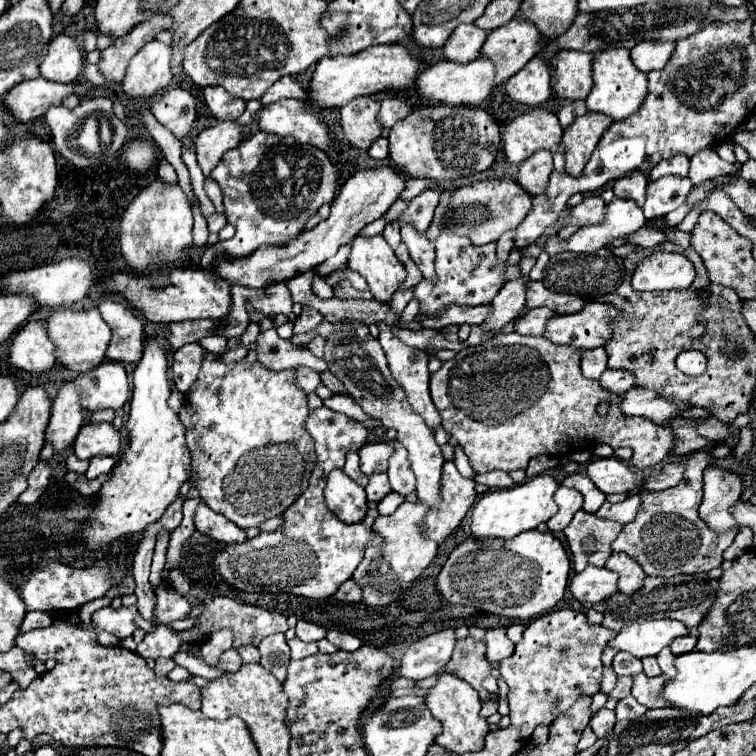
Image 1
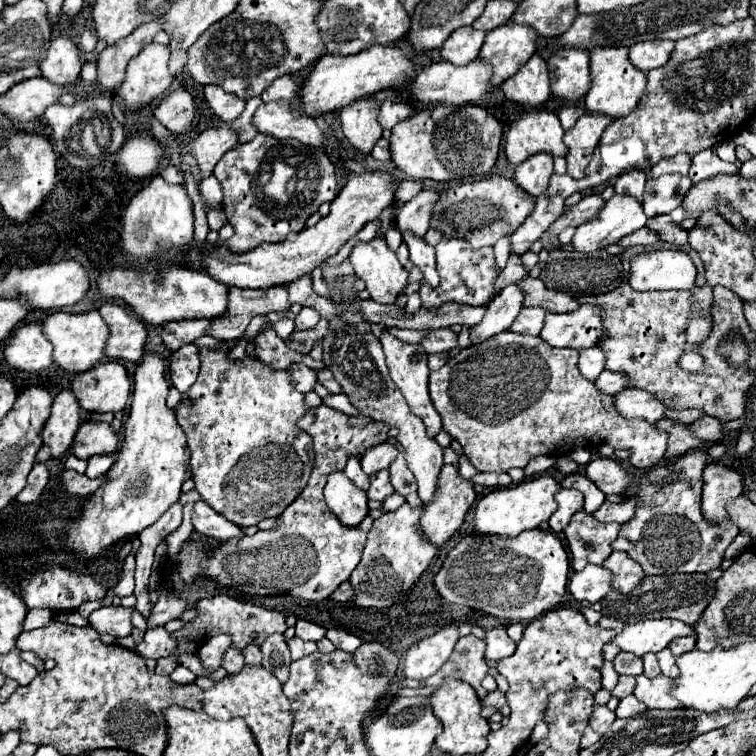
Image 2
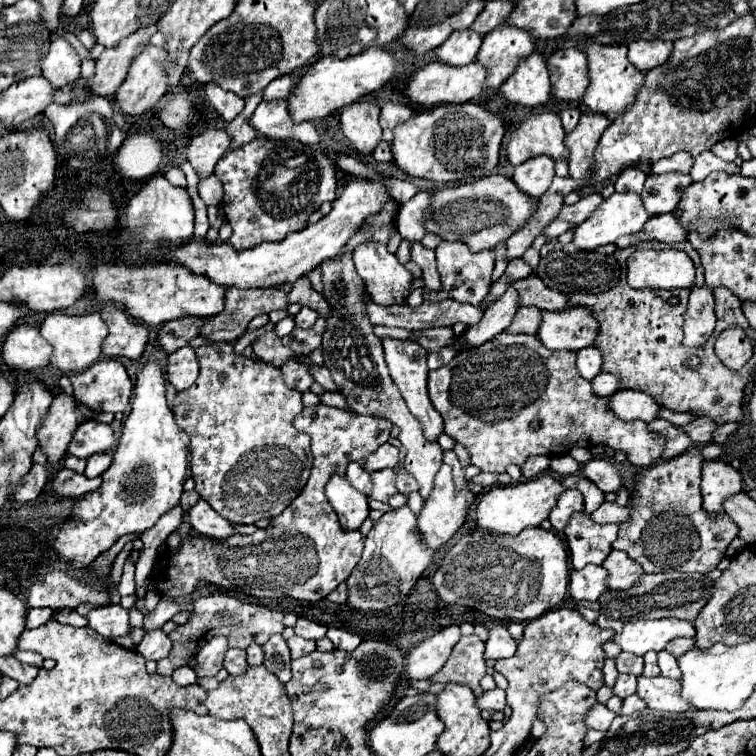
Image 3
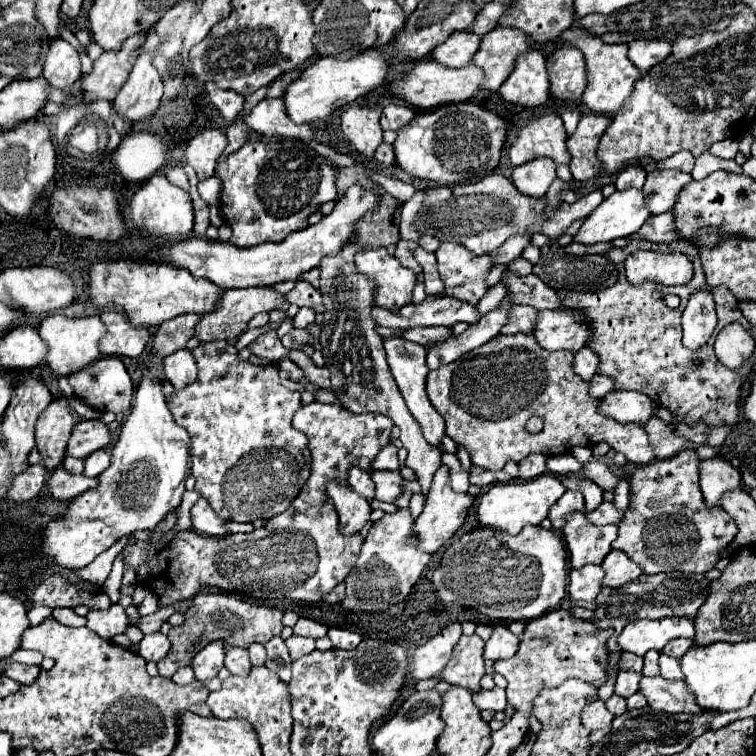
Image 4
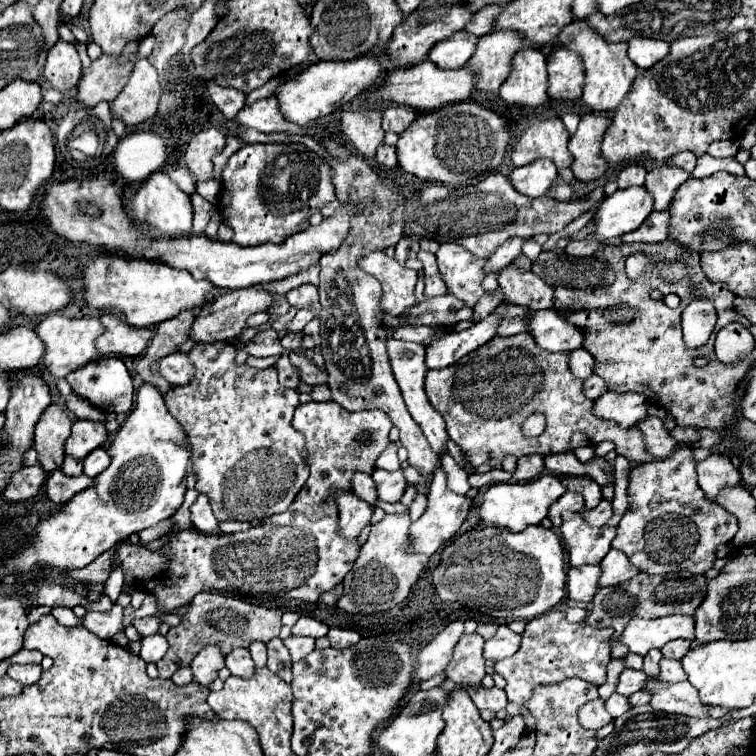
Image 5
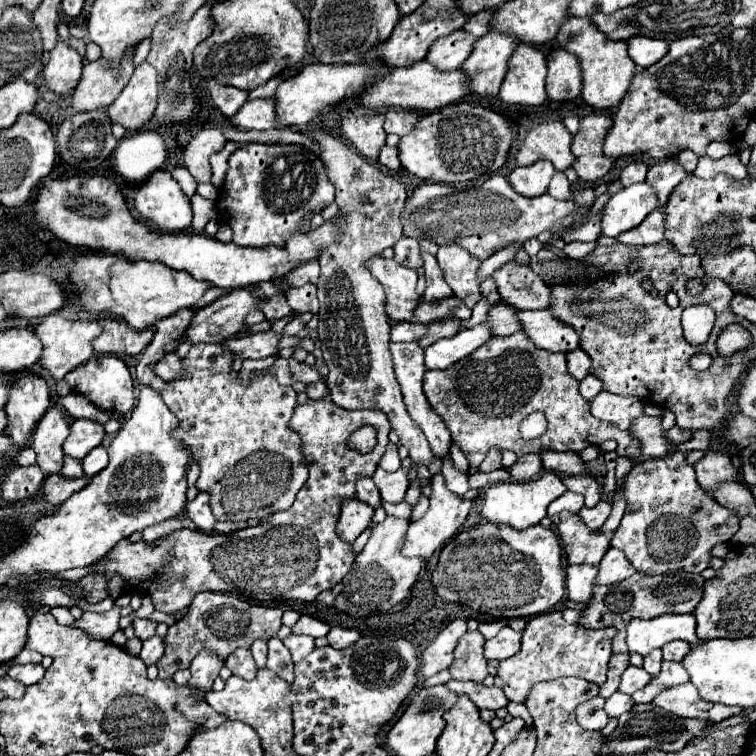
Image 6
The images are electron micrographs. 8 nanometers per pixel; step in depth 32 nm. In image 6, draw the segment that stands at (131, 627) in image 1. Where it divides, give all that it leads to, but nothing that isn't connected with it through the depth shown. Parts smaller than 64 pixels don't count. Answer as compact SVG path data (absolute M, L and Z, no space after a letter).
M114 606L110 612L84 612L78 620L74 620L72 628L84 630L92 640L108 640L118 630L120 608Z

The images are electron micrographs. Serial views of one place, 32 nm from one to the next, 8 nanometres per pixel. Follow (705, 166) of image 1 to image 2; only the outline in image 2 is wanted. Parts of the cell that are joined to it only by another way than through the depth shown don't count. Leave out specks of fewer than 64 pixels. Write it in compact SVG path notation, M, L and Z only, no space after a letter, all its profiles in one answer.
M704 150L692 158L692 168L690 168L690 178L694 184L700 180L714 176L714 174L738 174L740 170L736 164L720 160L712 150Z

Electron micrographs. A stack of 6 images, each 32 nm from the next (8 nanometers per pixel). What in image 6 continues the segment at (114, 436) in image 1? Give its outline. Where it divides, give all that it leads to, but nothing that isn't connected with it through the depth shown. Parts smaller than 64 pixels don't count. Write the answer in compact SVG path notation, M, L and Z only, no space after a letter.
M74 420L70 424L70 434L64 442L64 454L72 458L84 458L92 448L100 446L104 440L104 426L94 420Z

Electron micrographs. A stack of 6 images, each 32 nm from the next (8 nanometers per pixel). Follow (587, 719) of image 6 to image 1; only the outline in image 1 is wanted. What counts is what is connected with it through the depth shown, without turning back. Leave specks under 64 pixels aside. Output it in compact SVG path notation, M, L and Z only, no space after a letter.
M600 708L600 710L590 718L590 726L592 726L592 730L596 732L598 738L606 736L606 734L612 730L614 722L616 722L616 716L614 716L614 712L608 710L608 708Z

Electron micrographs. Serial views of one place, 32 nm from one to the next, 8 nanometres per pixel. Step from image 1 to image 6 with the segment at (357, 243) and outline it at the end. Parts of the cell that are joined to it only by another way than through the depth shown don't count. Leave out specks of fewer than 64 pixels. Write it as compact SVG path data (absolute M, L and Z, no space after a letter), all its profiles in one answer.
M382 256L368 260L368 268L386 292L388 316L396 322L410 322L416 306L420 304L420 296L416 292L416 270Z

